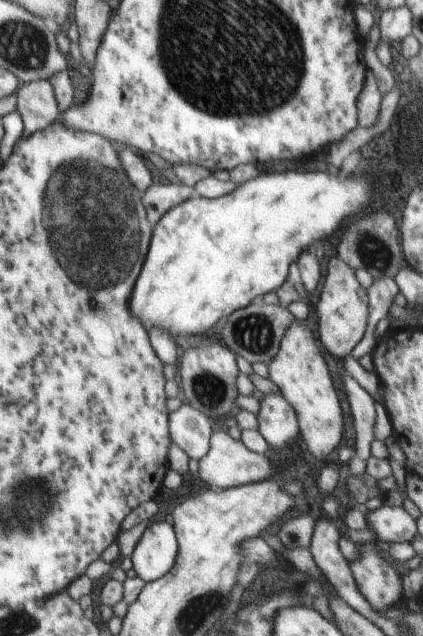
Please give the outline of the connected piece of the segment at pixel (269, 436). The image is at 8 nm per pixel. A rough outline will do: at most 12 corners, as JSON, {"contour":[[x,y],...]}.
{"contour":[[281,393],[260,400],[259,433],[283,451],[299,437],[297,415]]}

